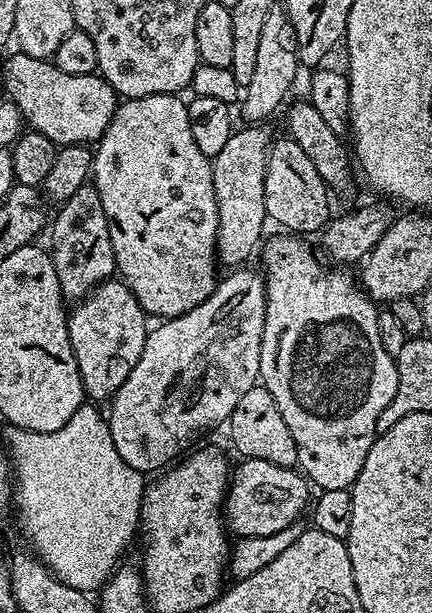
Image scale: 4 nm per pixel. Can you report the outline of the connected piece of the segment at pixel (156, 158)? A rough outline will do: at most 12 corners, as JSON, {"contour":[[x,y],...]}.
{"contour":[[175,94],[121,101],[91,181],[145,315],[218,281],[212,163]]}

